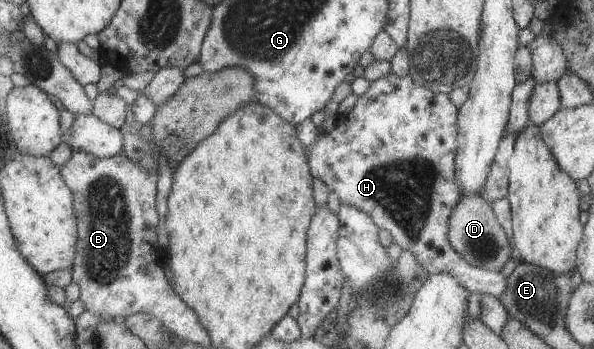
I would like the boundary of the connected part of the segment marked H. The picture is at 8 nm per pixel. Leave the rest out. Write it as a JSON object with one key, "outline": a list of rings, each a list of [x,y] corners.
{"outline":[[[391,72],[380,77],[376,80],[369,82],[368,90],[360,96],[356,97],[356,101],[352,109],[347,115],[336,117],[336,127],[330,132],[324,132],[318,134],[318,138],[308,147],[308,166],[310,167],[310,174],[312,177],[317,177],[325,183],[328,191],[333,191],[337,195],[337,199],[340,204],[353,206],[355,209],[362,211],[367,214],[373,220],[373,223],[379,229],[387,229],[393,243],[397,243],[399,247],[409,252],[416,261],[417,265],[421,266],[428,275],[438,273],[448,273],[453,276],[455,281],[461,287],[464,287],[469,293],[476,291],[480,294],[489,294],[491,297],[500,296],[506,286],[506,278],[502,277],[499,272],[490,272],[470,266],[467,262],[463,261],[462,257],[459,257],[453,248],[450,246],[449,240],[447,239],[446,233],[448,228],[448,217],[452,212],[453,206],[459,201],[462,196],[462,189],[457,183],[454,177],[454,155],[456,148],[456,133],[457,133],[457,112],[458,107],[451,103],[447,93],[439,92],[433,93],[423,87],[417,87],[413,84],[413,80],[407,76],[397,77]]]}

